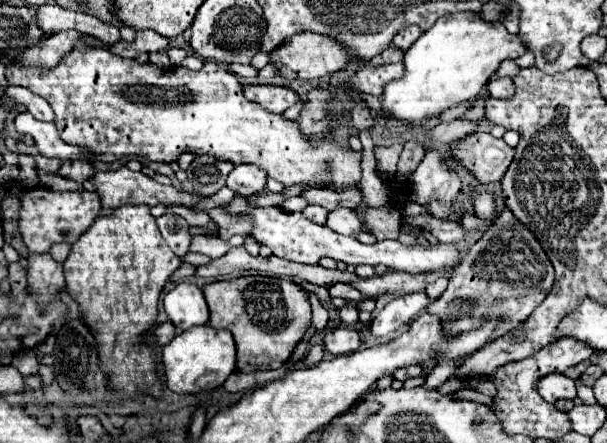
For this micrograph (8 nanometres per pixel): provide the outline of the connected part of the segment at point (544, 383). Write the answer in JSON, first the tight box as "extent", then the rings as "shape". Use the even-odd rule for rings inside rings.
{"extent":[537,373,577,403],"shape":[[[559,373],[543,377],[539,381],[539,385],[537,385],[537,391],[549,403],[557,403],[561,399],[571,399],[573,401],[577,397],[575,381],[565,377],[565,375],[559,375]]]}

